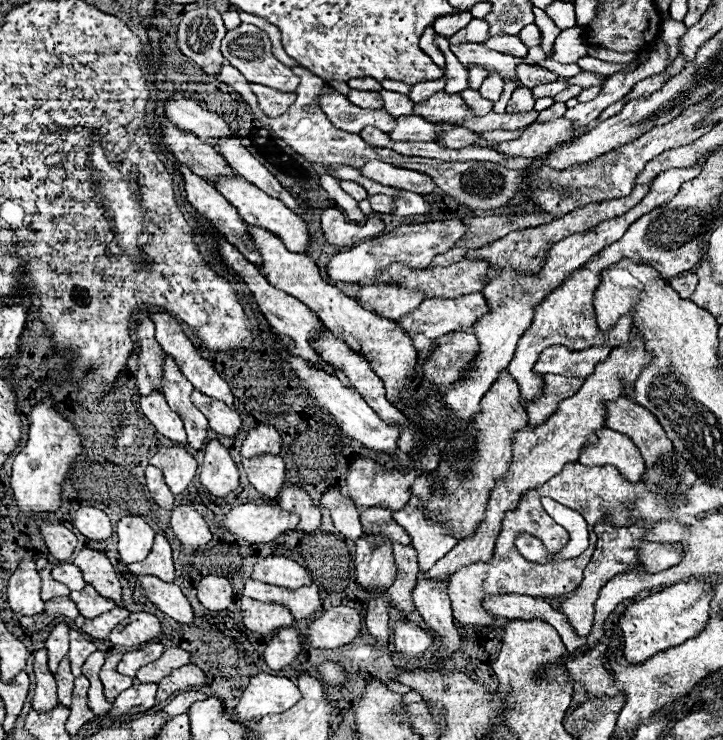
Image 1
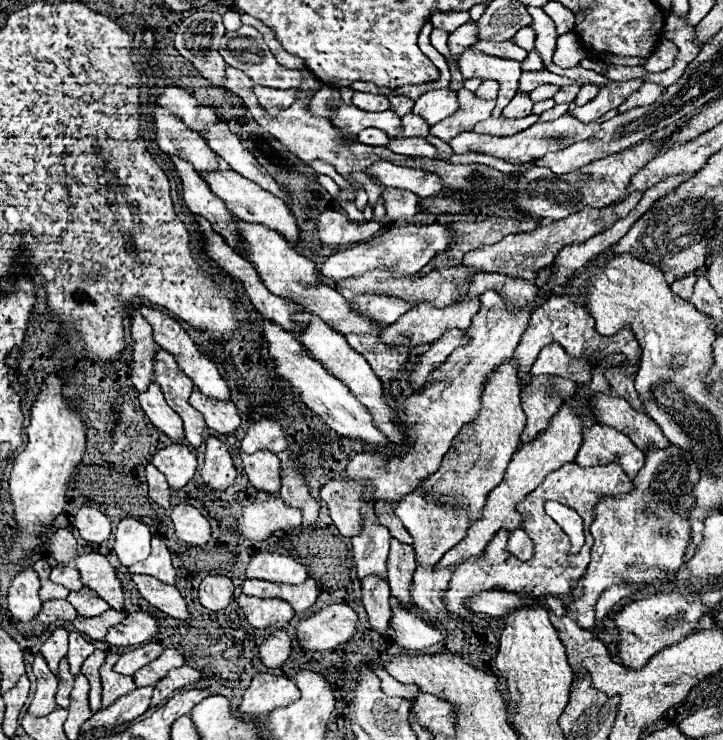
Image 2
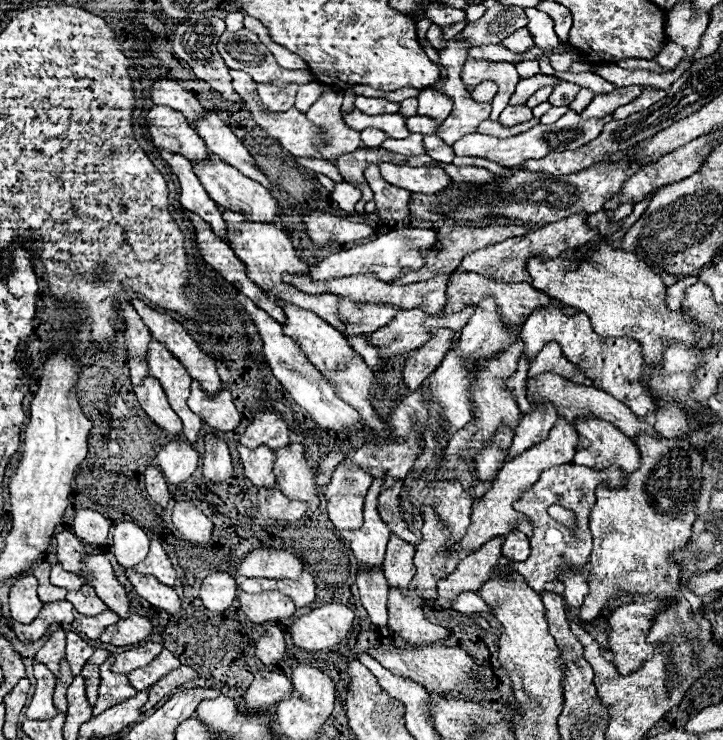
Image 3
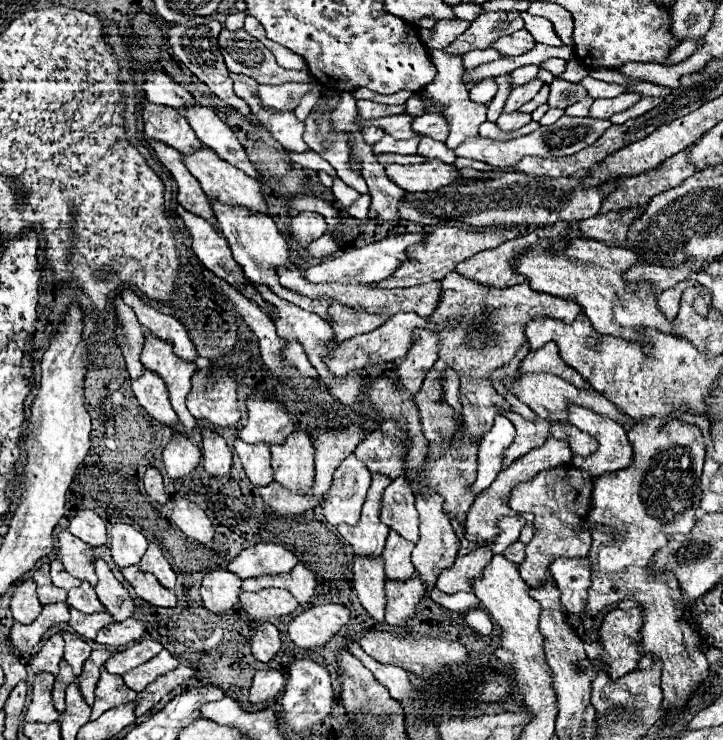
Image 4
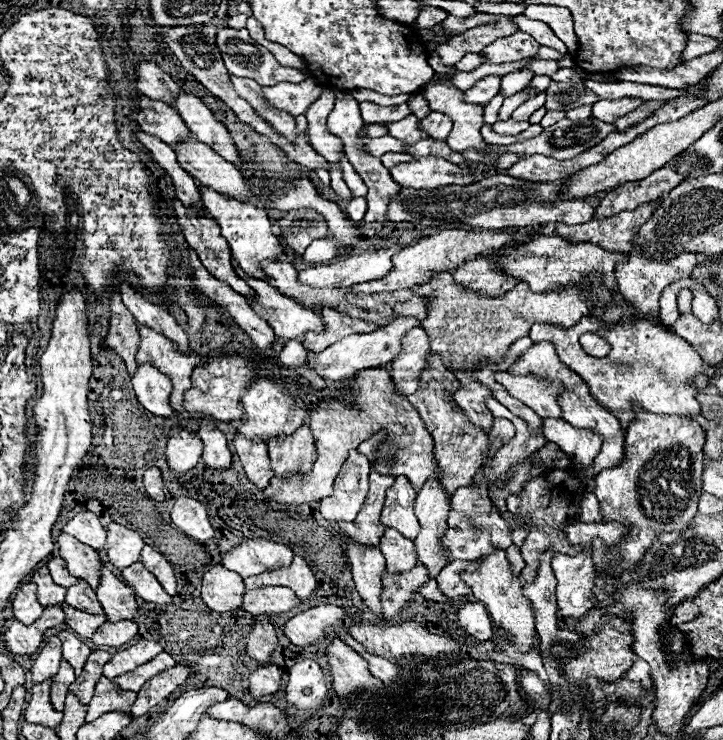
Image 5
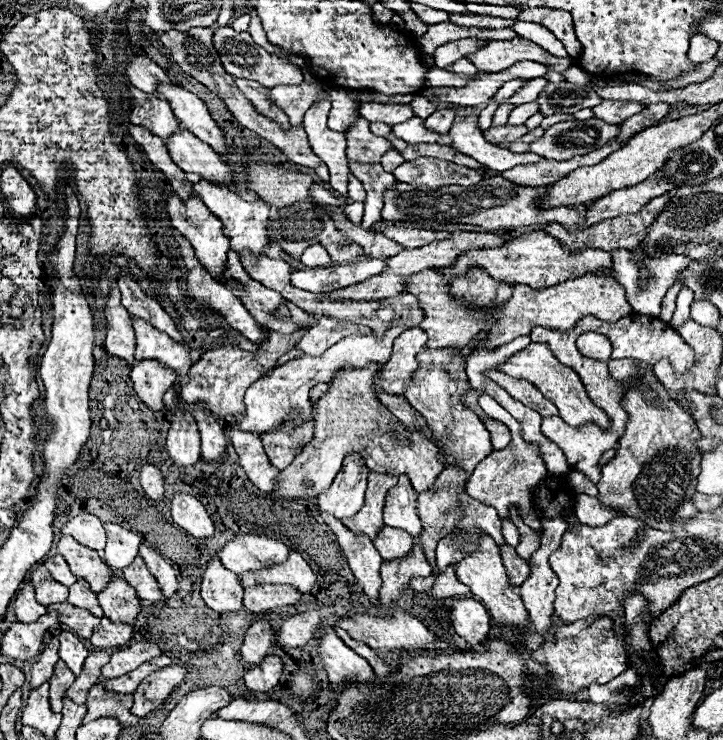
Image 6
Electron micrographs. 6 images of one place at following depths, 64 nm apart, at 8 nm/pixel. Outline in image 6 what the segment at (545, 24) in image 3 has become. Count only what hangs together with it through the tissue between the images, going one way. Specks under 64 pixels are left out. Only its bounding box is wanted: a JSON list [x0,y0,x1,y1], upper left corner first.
[512,20,568,58]

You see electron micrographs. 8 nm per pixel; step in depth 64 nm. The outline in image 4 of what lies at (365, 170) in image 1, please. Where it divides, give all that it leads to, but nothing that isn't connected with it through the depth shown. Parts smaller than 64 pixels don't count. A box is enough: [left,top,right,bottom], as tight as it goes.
[386,160,460,192]

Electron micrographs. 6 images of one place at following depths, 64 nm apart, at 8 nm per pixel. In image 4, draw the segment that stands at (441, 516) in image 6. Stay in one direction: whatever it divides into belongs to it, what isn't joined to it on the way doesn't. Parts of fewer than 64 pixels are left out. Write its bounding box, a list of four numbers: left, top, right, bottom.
[412,490,460,590]

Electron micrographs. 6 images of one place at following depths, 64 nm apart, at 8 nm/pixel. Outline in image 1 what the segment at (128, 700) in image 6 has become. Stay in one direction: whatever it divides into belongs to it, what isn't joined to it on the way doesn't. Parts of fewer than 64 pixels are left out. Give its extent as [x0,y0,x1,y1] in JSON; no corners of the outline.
[100,652,134,700]

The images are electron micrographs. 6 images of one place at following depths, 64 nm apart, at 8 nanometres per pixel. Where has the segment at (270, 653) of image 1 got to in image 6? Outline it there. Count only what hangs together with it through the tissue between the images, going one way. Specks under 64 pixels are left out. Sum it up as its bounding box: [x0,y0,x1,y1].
[242,620,274,664]

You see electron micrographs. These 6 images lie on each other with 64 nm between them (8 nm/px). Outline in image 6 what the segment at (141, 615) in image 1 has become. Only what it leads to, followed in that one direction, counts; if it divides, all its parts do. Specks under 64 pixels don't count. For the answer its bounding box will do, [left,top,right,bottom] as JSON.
[90,618,132,648]

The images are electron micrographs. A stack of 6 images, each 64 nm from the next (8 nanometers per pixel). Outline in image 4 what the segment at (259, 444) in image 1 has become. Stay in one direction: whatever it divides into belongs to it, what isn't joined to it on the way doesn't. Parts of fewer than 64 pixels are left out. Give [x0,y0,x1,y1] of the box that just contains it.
[240,394,294,444]

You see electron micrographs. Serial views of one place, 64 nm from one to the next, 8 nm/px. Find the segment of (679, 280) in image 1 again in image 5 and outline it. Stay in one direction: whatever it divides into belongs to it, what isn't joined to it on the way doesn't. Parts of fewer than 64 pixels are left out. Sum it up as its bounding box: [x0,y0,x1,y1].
[660,278,696,326]

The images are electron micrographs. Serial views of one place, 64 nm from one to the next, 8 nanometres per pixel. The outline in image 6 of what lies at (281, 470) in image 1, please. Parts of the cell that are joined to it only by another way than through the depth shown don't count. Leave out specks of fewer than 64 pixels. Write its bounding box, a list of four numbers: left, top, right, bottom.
[230,426,280,492]

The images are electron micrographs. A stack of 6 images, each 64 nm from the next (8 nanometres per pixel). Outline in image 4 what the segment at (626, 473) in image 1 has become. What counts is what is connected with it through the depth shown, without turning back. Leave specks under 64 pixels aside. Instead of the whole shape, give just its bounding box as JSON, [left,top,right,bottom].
[568,406,634,476]

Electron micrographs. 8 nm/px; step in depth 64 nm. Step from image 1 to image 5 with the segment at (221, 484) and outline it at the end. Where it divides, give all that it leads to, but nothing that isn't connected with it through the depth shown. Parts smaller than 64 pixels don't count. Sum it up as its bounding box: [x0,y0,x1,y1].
[198,418,232,470]

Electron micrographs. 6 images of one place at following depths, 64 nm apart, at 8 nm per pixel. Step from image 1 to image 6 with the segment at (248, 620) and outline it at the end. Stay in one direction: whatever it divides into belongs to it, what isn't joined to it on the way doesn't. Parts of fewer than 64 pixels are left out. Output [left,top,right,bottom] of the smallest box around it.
[244,584,300,612]

